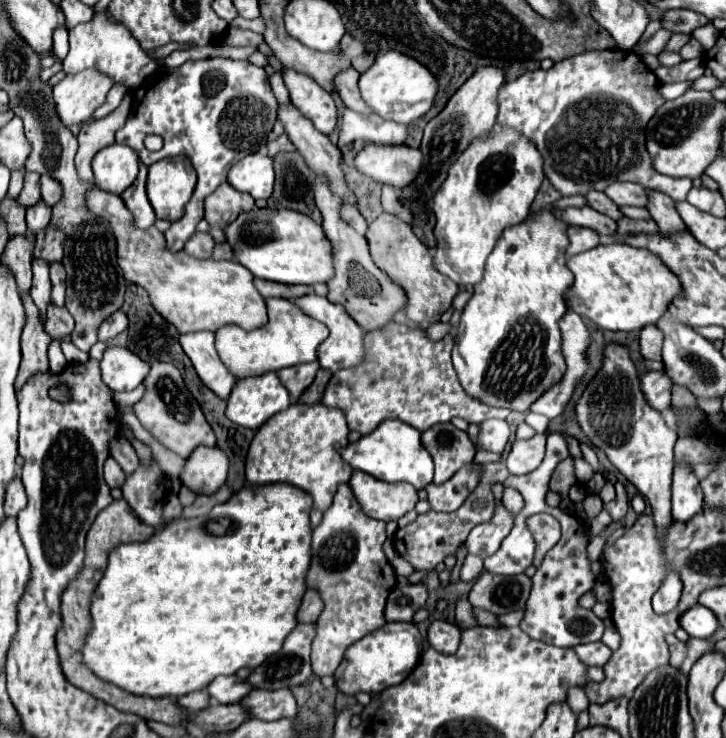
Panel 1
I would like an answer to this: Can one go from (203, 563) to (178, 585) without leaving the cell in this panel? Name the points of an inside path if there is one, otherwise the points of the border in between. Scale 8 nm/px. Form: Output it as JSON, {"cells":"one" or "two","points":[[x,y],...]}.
{"cells":"one","points":[[180,586]]}

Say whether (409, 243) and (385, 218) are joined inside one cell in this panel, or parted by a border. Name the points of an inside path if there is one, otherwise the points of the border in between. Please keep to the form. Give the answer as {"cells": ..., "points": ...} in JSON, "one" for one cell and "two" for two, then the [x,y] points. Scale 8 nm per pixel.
{"cells":"one","points":[[402,247]]}

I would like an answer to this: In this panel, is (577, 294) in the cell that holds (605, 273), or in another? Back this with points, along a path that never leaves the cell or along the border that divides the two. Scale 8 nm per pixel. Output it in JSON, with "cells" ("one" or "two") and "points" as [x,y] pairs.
{"cells":"one","points":[[597,273]]}

